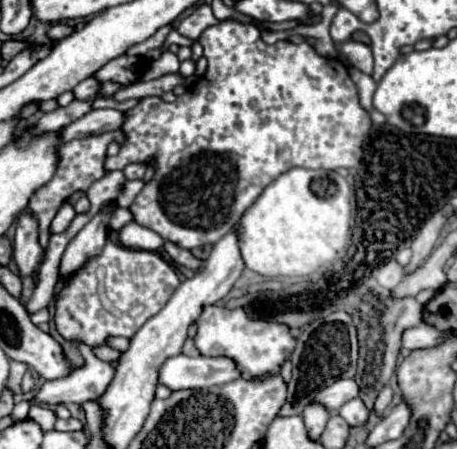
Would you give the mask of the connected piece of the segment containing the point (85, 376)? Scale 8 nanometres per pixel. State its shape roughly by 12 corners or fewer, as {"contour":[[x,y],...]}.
{"contour":[[79,343],[83,365],[47,381],[37,403],[97,401],[115,367]]}

